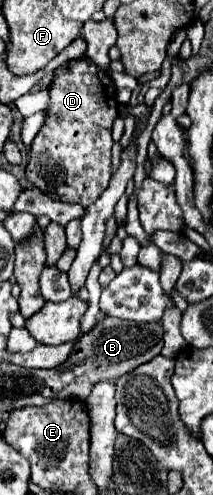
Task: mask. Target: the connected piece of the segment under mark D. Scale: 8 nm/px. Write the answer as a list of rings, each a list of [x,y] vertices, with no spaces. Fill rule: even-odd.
[[[87,57],[69,61],[67,71],[51,81],[45,113],[47,119],[31,143],[27,179],[55,201],[89,207],[111,179],[111,127],[119,117],[117,89],[111,75]]]

